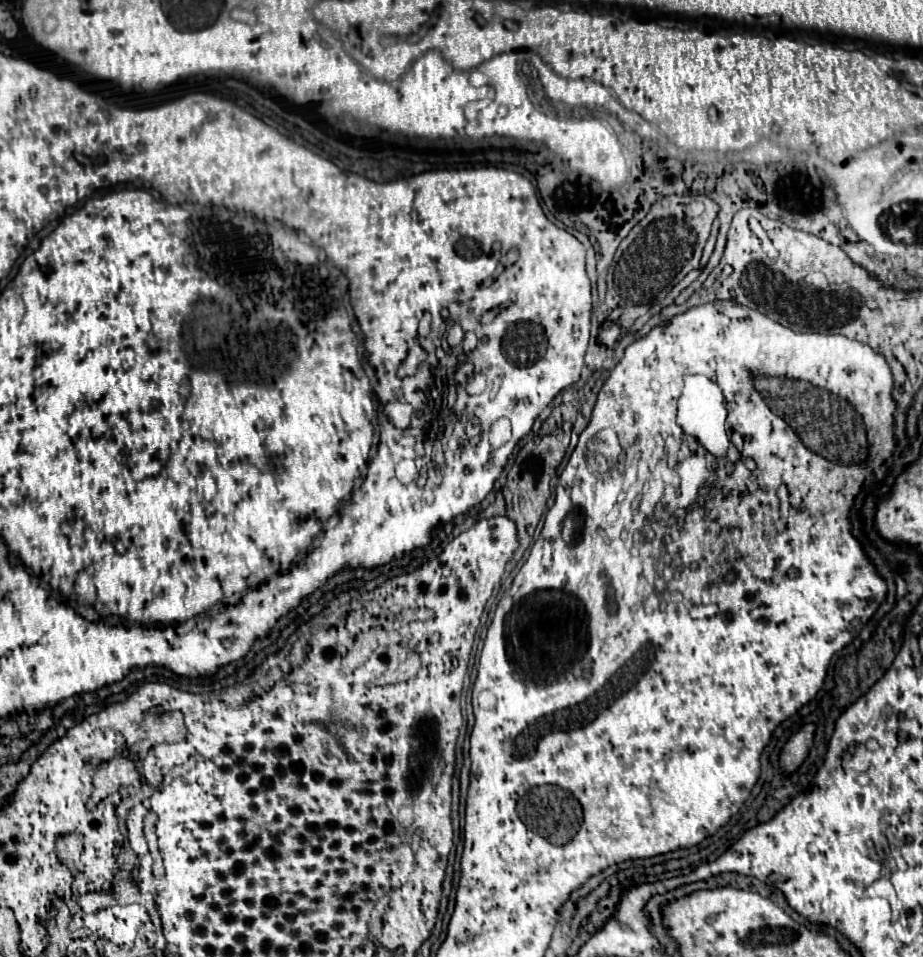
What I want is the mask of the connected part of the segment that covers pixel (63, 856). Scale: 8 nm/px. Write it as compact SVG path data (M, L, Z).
M77 832L57 839L56 850L59 860L63 862L69 870L75 870L75 859L80 858L82 845L83 836Z

